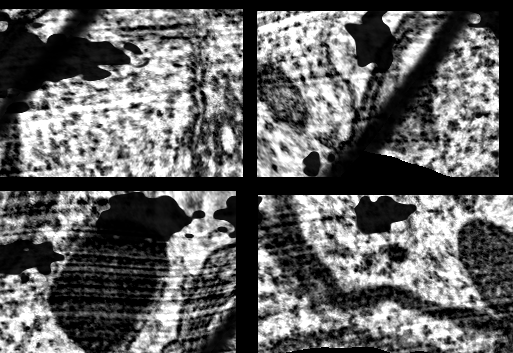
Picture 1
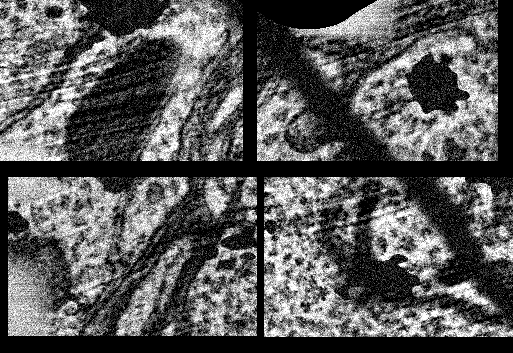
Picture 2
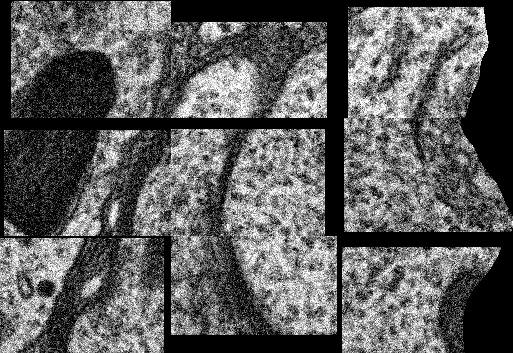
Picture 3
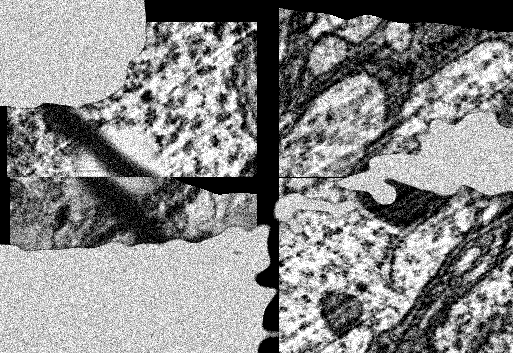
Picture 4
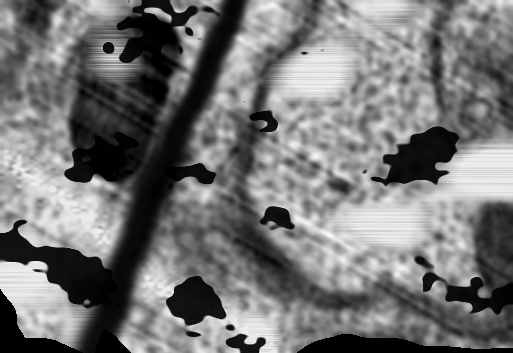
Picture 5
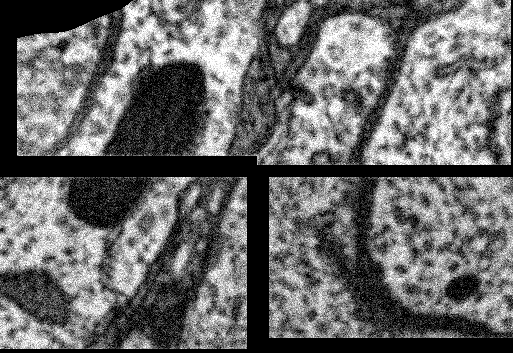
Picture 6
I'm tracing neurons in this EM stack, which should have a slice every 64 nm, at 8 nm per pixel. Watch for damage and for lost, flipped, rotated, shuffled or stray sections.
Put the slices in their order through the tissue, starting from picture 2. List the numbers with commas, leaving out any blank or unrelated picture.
2, 6, 1, 4, 5, 3

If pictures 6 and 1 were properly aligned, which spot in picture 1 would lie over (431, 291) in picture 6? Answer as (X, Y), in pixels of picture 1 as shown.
(371, 254)

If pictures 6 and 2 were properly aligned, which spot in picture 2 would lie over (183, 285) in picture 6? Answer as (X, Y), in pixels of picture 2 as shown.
(193, 243)

